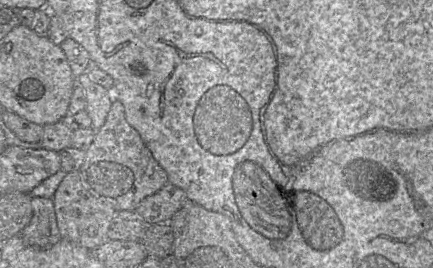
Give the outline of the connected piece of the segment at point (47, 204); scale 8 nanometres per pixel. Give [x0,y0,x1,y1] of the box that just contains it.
[19,197,60,248]

